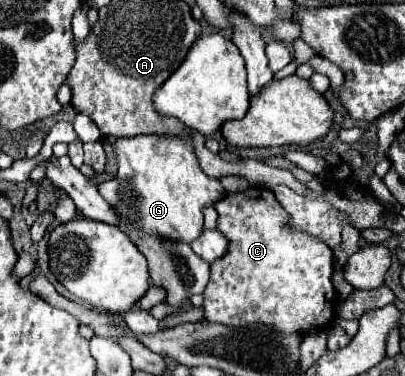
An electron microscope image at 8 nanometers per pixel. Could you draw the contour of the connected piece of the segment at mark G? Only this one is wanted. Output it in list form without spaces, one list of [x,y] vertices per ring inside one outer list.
[[[133,136],[113,142],[119,172],[113,180],[99,184],[101,196],[129,226],[145,228],[149,234],[191,242],[203,230],[201,208],[223,198],[219,180],[207,178],[195,156],[191,136]]]

